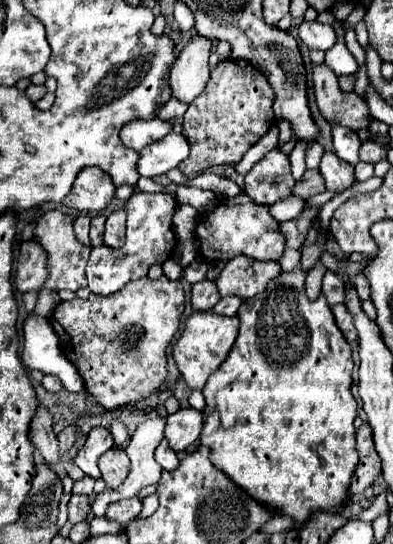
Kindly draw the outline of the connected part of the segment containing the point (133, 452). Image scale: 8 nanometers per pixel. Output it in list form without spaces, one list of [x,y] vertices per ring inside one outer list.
[[[153,417],[153,419],[143,421],[143,423],[135,429],[135,433],[133,433],[133,437],[129,439],[129,445],[127,445],[127,449],[125,449],[127,457],[131,459],[131,469],[129,469],[129,475],[127,475],[125,483],[123,483],[117,491],[109,491],[109,489],[105,489],[101,495],[97,495],[97,499],[95,499],[95,503],[93,503],[93,511],[95,511],[95,515],[97,515],[97,517],[105,515],[105,511],[107,511],[107,505],[109,505],[109,503],[119,501],[119,499],[129,499],[129,497],[135,497],[135,495],[139,493],[139,489],[143,489],[143,487],[147,487],[147,485],[155,485],[155,483],[157,483],[157,479],[161,477],[163,467],[161,467],[161,465],[157,465],[157,461],[155,461],[155,449],[157,449],[157,445],[161,443],[161,439],[165,437],[165,425],[167,425],[167,423],[165,423],[165,417]]]

